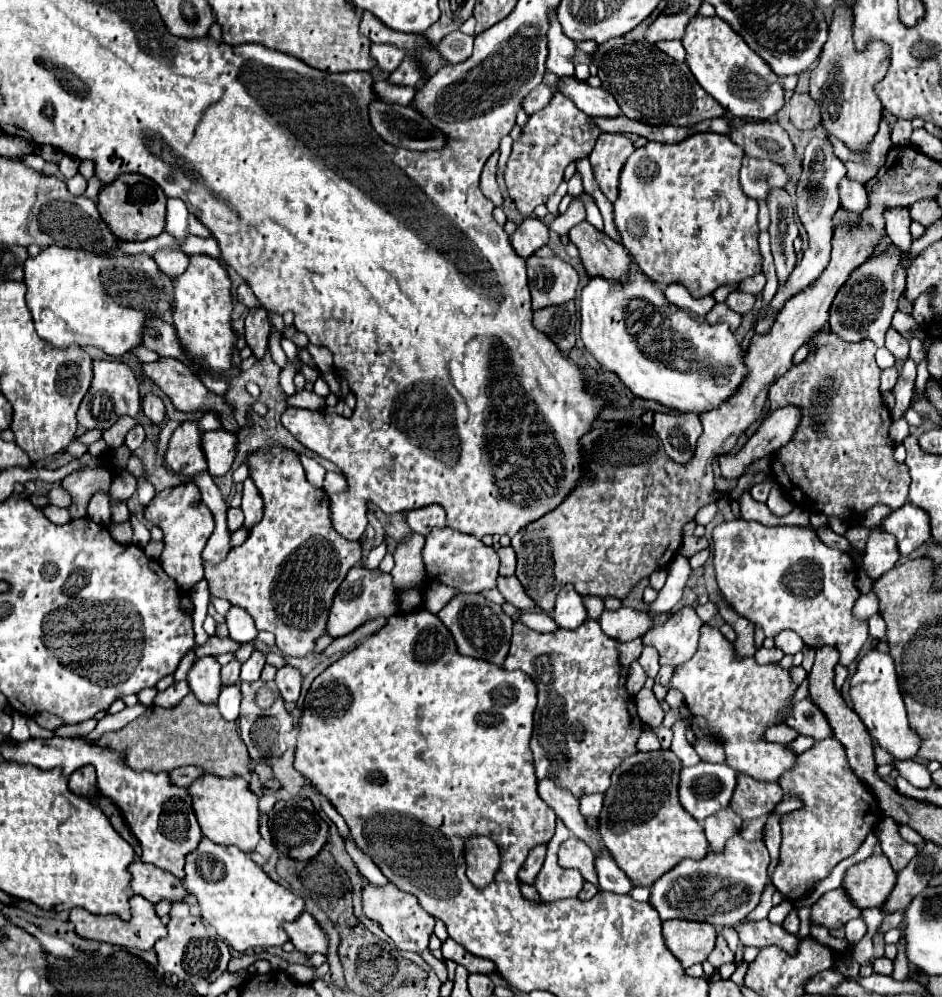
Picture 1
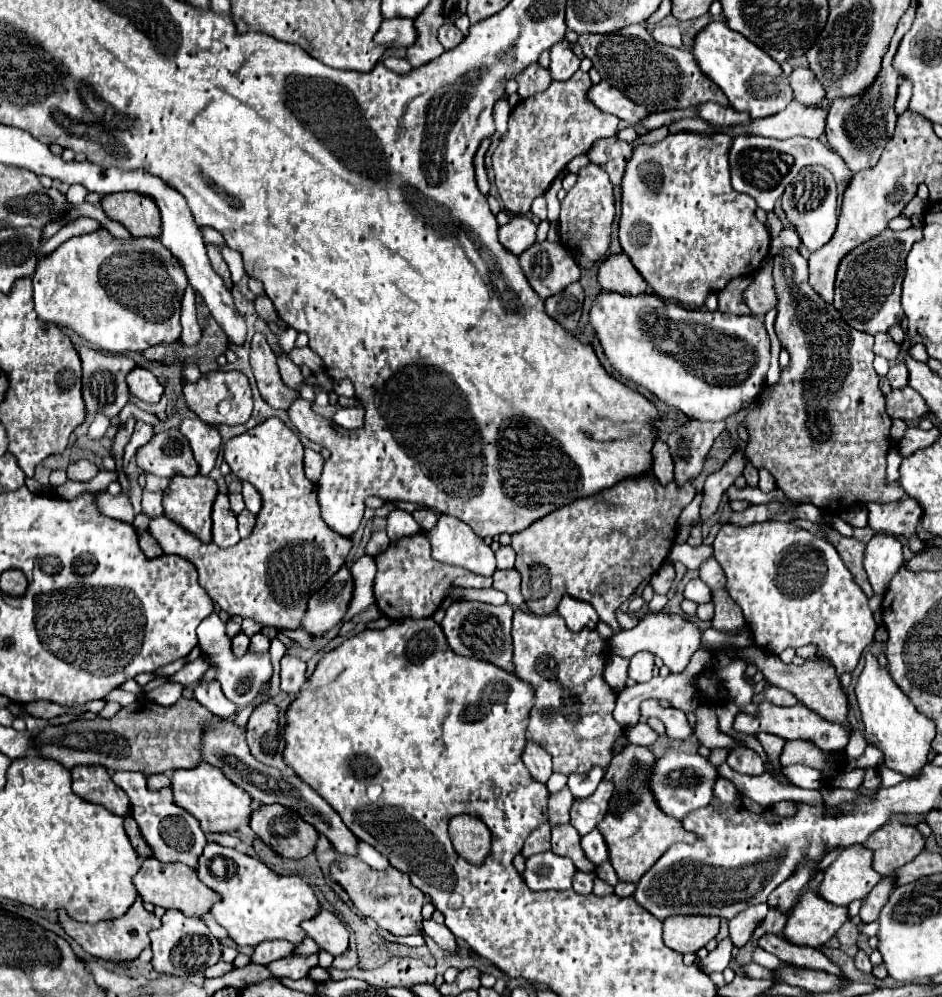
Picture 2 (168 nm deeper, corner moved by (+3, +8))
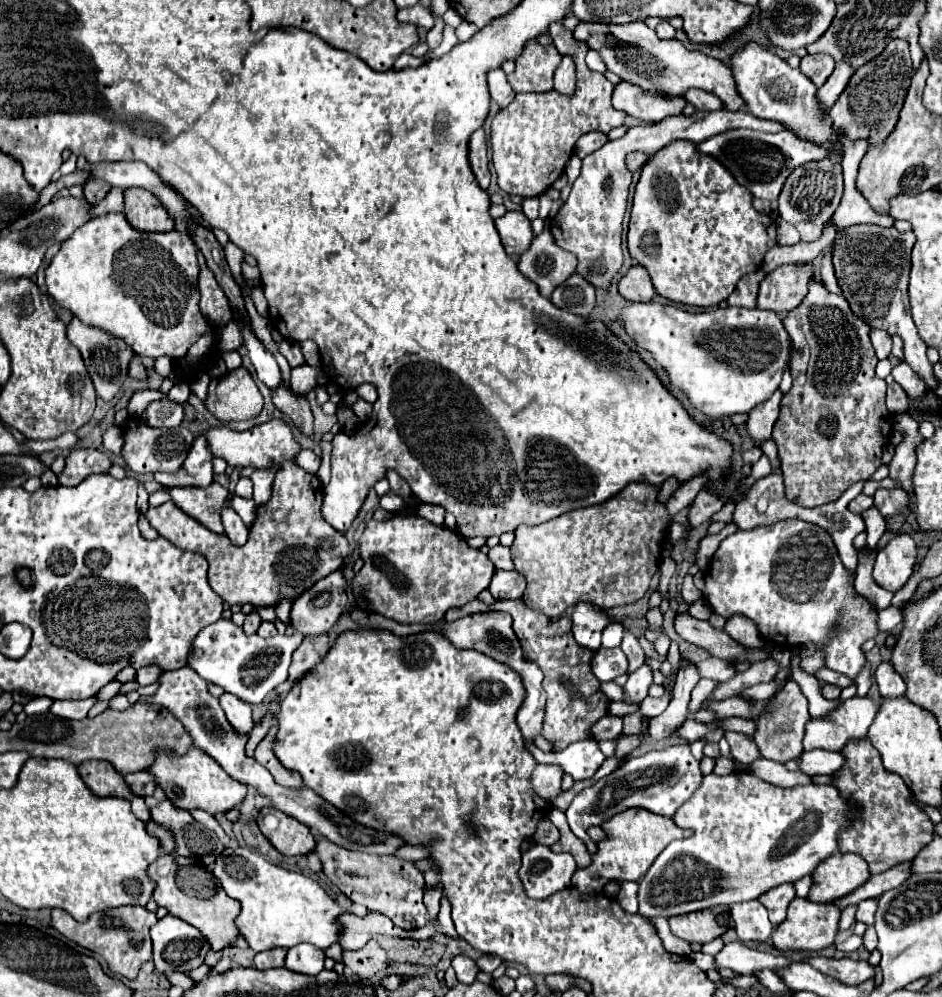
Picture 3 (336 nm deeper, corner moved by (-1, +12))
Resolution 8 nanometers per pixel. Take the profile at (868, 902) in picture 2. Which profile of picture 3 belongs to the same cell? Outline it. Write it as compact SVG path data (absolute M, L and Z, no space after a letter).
M866 899L858 905L858 911L856 911L856 919L866 923L866 925L874 925L874 915L876 915L876 909L878 909L878 899Z

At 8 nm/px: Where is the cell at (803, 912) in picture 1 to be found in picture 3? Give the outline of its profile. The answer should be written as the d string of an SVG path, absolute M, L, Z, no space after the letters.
M738 941L724 945L724 949L716 955L716 959L718 959L718 967L728 967L738 975L754 975L762 969L780 971L780 969L786 969L792 963L788 957L750 949L744 943L738 943Z

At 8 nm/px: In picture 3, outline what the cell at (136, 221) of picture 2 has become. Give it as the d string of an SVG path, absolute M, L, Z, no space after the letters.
M126 189L124 191L124 215L128 223L138 231L170 231L174 221L166 209L162 209L156 197L150 197L144 189Z

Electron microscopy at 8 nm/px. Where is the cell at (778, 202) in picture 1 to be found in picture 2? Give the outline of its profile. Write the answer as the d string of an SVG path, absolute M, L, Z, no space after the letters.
M784 249L780 251L780 255L774 257L774 283L776 283L776 293L778 293L778 317L776 317L776 335L780 339L780 345L788 351L790 355L790 365L786 369L782 369L780 381L776 387L772 389L764 389L764 393L760 395L762 405L754 405L748 411L746 417L746 425L748 425L748 433L750 433L750 441L746 445L746 457L752 461L754 467L764 467L772 473L772 477L776 479L776 487L786 495L788 501L792 503L812 503L818 509L850 509L852 505L858 503L870 503L870 501L878 501L878 503L888 503L888 501L898 501L902 499L906 493L898 483L886 483L886 451L890 445L890 427L892 427L892 419L888 417L886 409L884 409L884 395L878 389L878 375L872 367L874 361L874 353L872 353L872 345L874 345L874 337L866 335L862 331L850 329L850 325L846 325L846 321L840 317L840 313L834 309L832 303L822 301L822 297L810 287L808 283L808 263L806 259L794 251L794 249Z

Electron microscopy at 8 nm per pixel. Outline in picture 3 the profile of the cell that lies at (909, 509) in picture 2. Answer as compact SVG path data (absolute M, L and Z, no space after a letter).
M878 489L874 495L874 507L882 513L884 519L898 517L898 515L908 515L908 505L910 497L904 489Z

